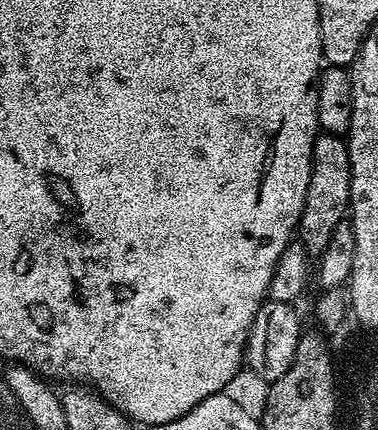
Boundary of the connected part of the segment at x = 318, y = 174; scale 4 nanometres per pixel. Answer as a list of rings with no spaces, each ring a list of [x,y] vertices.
[[[318,133],[313,142],[311,180],[307,184],[307,196],[296,228],[299,240],[310,256],[320,256],[324,252],[330,243],[331,234],[335,232],[335,226],[347,218],[350,196],[351,160],[348,141],[339,134]]]

